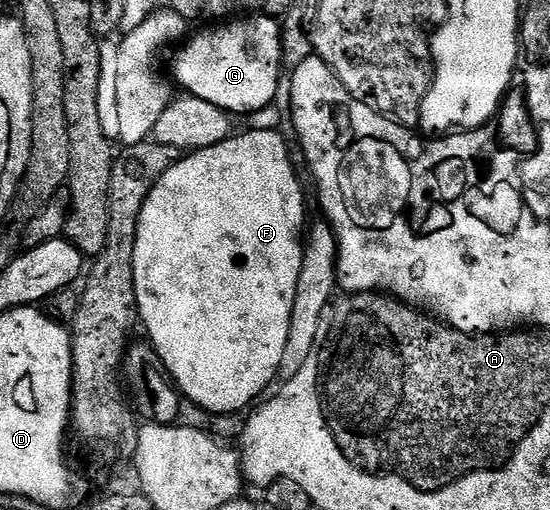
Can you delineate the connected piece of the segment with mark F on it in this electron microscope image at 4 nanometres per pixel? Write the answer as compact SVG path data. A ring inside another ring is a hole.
M248 130L245 134L236 132L210 148L185 153L180 161L174 163L162 176L162 180L158 180L158 184L144 201L138 224L138 236L134 244L134 288L138 318L142 326L148 329L147 341L156 351L171 381L184 397L202 409L212 414L247 411L261 397L259 394L272 381L277 381L282 364L282 351L286 349L286 336L290 336L298 272L302 272L305 244L302 235L305 230L304 194L300 191L300 182L296 179L296 170L292 167L291 156L288 155L288 146L284 143L283 136L276 130Z

